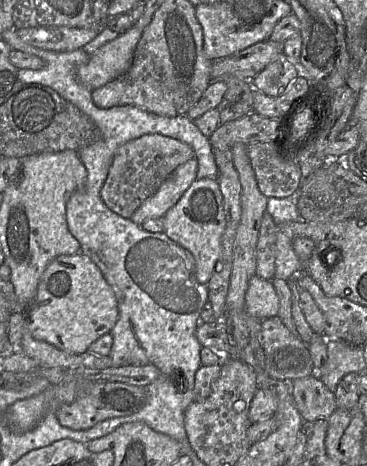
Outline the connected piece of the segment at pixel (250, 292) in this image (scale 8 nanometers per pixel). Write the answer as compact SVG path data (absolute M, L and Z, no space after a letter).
M257 276L249 280L245 293L245 314L249 317L265 320L278 316L279 298L272 280L263 280Z

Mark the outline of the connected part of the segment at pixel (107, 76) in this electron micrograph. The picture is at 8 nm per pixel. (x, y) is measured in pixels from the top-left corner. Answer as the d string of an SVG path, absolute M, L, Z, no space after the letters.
M133 25L125 33L100 47L86 64L78 68L79 82L94 91L124 74L132 65L143 30Z

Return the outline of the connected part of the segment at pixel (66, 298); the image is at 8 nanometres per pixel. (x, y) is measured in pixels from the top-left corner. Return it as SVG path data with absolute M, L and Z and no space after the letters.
M79 252L59 256L46 268L34 299L24 308L31 334L70 354L83 354L105 334L109 334L119 319L114 291L98 266Z

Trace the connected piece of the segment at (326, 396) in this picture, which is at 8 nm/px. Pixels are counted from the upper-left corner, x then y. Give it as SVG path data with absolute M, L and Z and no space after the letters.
M313 375L292 381L293 399L304 421L328 419L338 408L335 394Z

